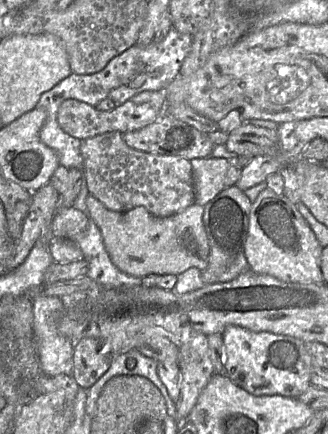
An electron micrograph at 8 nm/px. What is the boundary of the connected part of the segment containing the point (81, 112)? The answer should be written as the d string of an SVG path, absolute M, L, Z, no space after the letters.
M66 99L58 109L57 121L65 133L84 140L110 131L126 133L128 131L139 130L155 122L160 115L149 103L136 104L131 100L127 100L110 111L101 111L77 99Z

